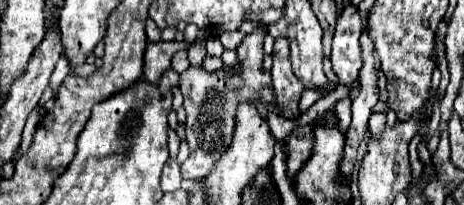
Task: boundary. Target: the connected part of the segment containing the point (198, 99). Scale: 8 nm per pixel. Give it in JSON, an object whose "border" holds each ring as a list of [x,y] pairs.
{"border":[[[260,28],[260,30],[252,32],[252,34],[248,34],[248,36],[244,38],[244,42],[236,48],[238,64],[236,64],[234,68],[226,68],[226,66],[224,66],[224,68],[220,68],[220,70],[216,70],[216,72],[206,72],[204,68],[194,68],[194,66],[190,66],[188,70],[184,70],[184,72],[180,74],[180,92],[182,92],[182,96],[184,96],[184,110],[186,110],[186,140],[188,140],[188,144],[190,144],[190,156],[188,156],[188,160],[180,166],[180,168],[182,168],[182,178],[188,178],[188,180],[200,180],[200,178],[204,178],[204,176],[208,176],[208,174],[212,172],[212,164],[216,164],[216,160],[228,150],[228,144],[232,142],[232,132],[234,132],[234,128],[236,128],[236,108],[238,108],[242,102],[252,102],[252,104],[256,104],[260,116],[264,118],[264,122],[268,122],[268,104],[262,100],[262,90],[264,90],[264,88],[270,88],[270,90],[274,92],[274,88],[272,88],[272,76],[270,76],[270,72],[268,72],[268,70],[264,68],[264,64],[262,64],[262,60],[264,60],[262,40],[264,40],[264,28]]]}

